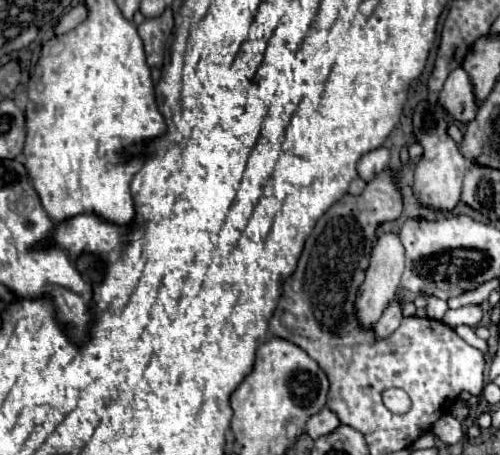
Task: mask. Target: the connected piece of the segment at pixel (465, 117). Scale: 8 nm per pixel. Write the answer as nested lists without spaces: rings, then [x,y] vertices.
[[[461,67],[449,73],[445,87],[439,93],[439,105],[461,123],[469,123],[475,119],[479,105],[475,103],[469,77]]]

